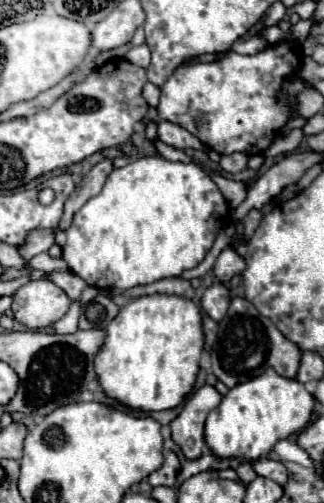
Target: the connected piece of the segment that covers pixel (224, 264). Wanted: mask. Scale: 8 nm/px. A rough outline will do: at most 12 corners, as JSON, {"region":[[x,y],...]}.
{"region":[[226,248],[218,256],[212,272],[222,284],[242,274],[242,256]]}

